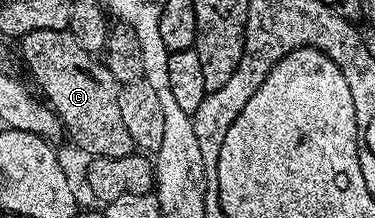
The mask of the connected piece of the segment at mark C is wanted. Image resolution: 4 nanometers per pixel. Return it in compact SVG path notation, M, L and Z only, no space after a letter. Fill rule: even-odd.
M69 28L30 31L25 37L19 38L18 53L23 64L24 61L28 64L28 69L36 80L35 88L42 94L43 100L55 110L60 117L66 137L68 133L69 139L78 148L85 149L92 157L125 157L133 153L134 146L130 139L130 131L126 131L126 123L122 123L122 110L118 108L120 85L117 84L105 62L97 54L82 47Z

